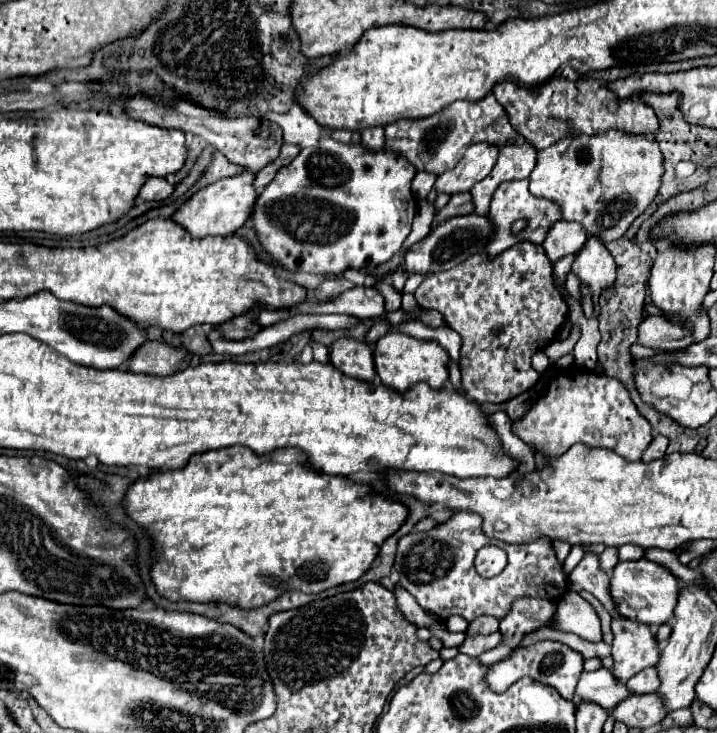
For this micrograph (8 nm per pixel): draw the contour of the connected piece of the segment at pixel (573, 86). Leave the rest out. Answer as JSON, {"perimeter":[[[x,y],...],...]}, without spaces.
{"perimeter":[[[552,77],[538,87],[520,87],[504,81],[498,83],[492,93],[508,111],[512,127],[536,149],[544,149],[570,135],[602,135],[612,129],[630,135],[654,135],[658,131],[658,119],[650,105],[636,97],[618,99],[606,89],[604,81],[596,79],[568,81],[564,77]]]}

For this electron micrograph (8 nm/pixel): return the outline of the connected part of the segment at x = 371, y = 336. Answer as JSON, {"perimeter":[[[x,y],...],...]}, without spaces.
{"perimeter":[[[378,321],[372,325],[372,329],[366,333],[366,343],[376,343],[382,335],[386,335],[390,331],[390,323],[388,321]]]}

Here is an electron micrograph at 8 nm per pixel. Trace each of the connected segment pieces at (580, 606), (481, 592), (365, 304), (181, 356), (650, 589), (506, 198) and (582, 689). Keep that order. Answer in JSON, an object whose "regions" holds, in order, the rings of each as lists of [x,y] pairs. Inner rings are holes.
{"regions":[[[[568,591],[560,599],[556,615],[550,619],[548,627],[556,631],[572,631],[578,637],[592,643],[602,641],[602,629],[596,611],[586,599],[582,599],[574,591]]],[[[470,511],[454,513],[446,523],[436,525],[424,533],[408,533],[398,541],[394,569],[400,575],[400,585],[414,595],[422,609],[448,619],[450,615],[462,615],[466,621],[474,621],[480,615],[492,615],[502,619],[512,601],[524,595],[544,597],[556,601],[568,591],[568,579],[562,565],[556,561],[552,541],[538,539],[536,543],[510,545],[496,539],[488,539],[480,529],[480,517]],[[484,545],[496,545],[508,553],[506,569],[496,577],[480,577],[474,569],[474,555]]],[[[354,287],[334,301],[326,303],[302,302],[293,309],[294,314],[347,314],[358,319],[376,319],[384,315],[384,299],[372,287]]],[[[146,341],[140,349],[136,349],[126,369],[132,373],[146,373],[146,375],[158,375],[166,377],[176,371],[182,371],[190,363],[190,353],[180,347],[172,347],[168,343],[158,341]]],[[[648,559],[622,561],[612,571],[610,587],[612,587],[614,603],[618,605],[618,611],[624,617],[638,623],[646,623],[646,625],[664,625],[672,621],[676,599],[680,593],[680,581],[664,565],[648,561]]],[[[522,179],[522,181],[508,181],[508,183],[502,183],[498,187],[498,191],[494,193],[492,197],[492,203],[490,203],[490,211],[488,211],[488,221],[492,223],[492,237],[490,241],[486,243],[486,253],[488,255],[498,255],[502,253],[504,249],[520,243],[520,241],[532,241],[532,243],[542,243],[544,241],[544,235],[546,231],[550,229],[550,225],[560,217],[560,209],[556,203],[548,201],[548,199],[538,199],[534,197],[530,191],[528,191],[528,179]],[[518,219],[524,219],[526,221],[526,227],[524,231],[518,231],[514,233],[512,231],[512,223],[518,221]]],[[[600,667],[598,671],[592,671],[592,673],[584,671],[580,675],[580,681],[578,681],[576,693],[574,693],[574,701],[588,701],[588,703],[596,703],[604,709],[612,709],[612,707],[616,707],[616,703],[620,703],[628,695],[630,695],[628,687],[616,683],[612,673],[604,667]]]]}

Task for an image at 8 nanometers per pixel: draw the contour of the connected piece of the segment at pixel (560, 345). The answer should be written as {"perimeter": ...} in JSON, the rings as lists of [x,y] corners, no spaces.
{"perimeter":[[[572,325],[570,335],[568,335],[566,339],[554,339],[554,341],[544,349],[544,353],[548,355],[548,359],[550,359],[552,363],[556,363],[560,357],[572,353],[572,349],[574,349],[574,345],[576,345],[578,339],[580,339],[580,325]]]}

